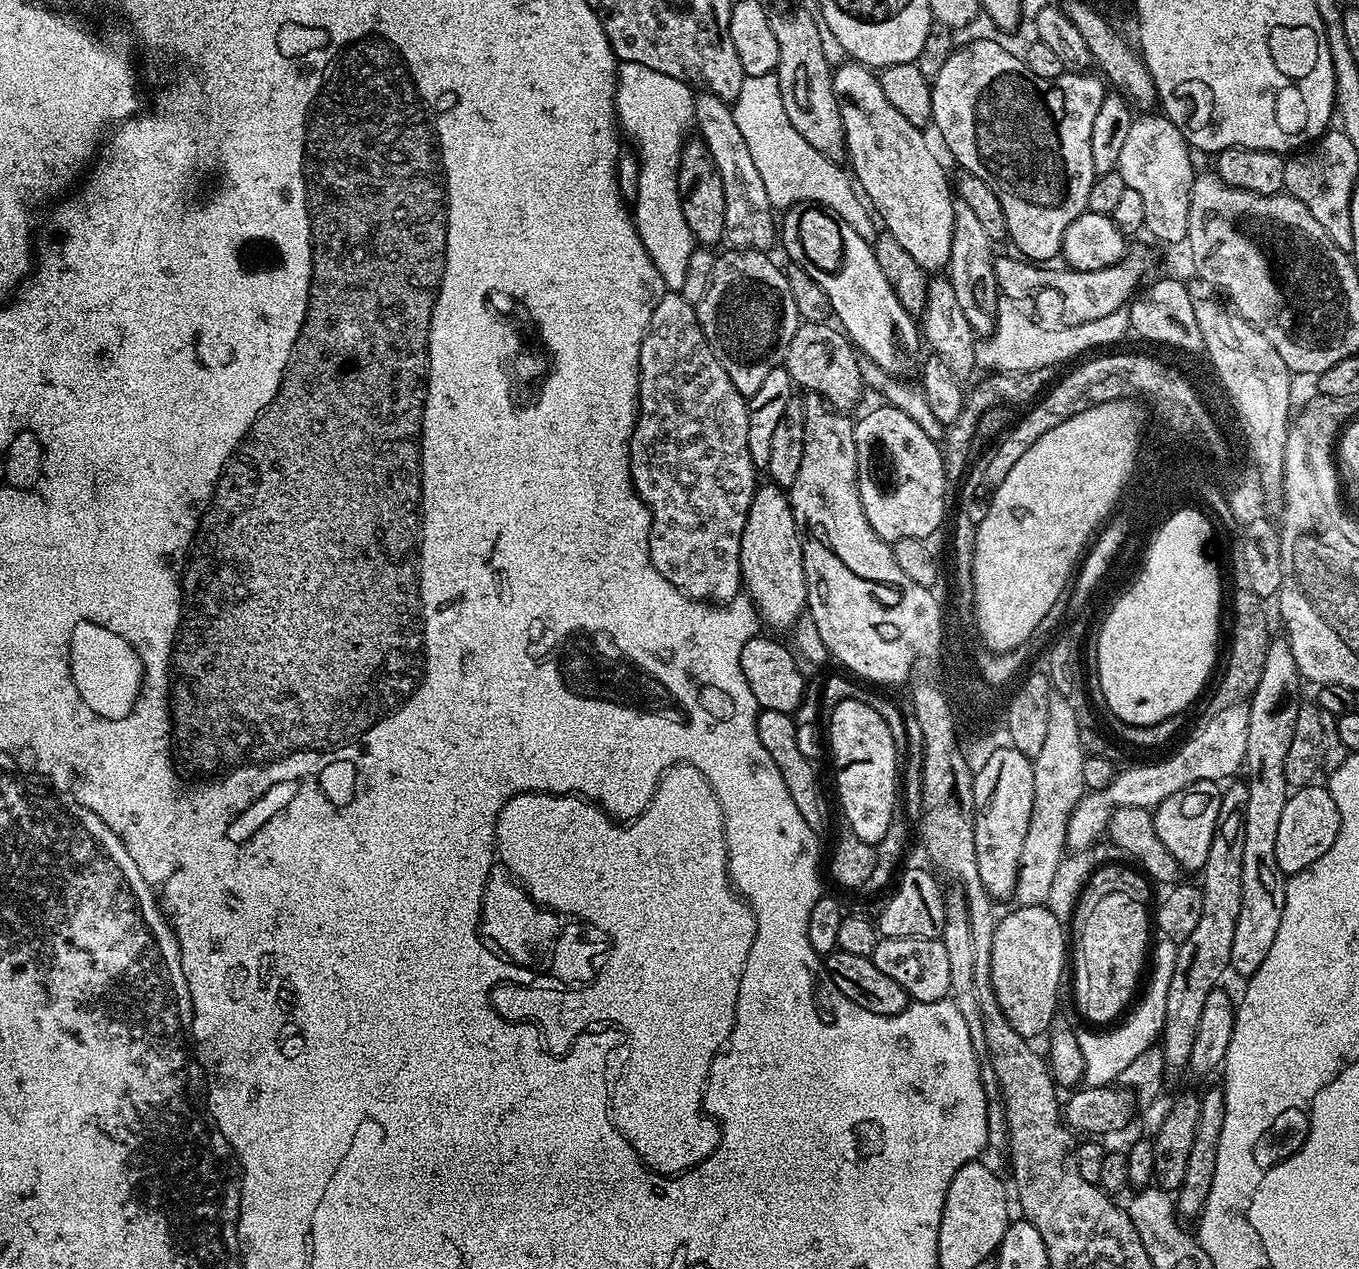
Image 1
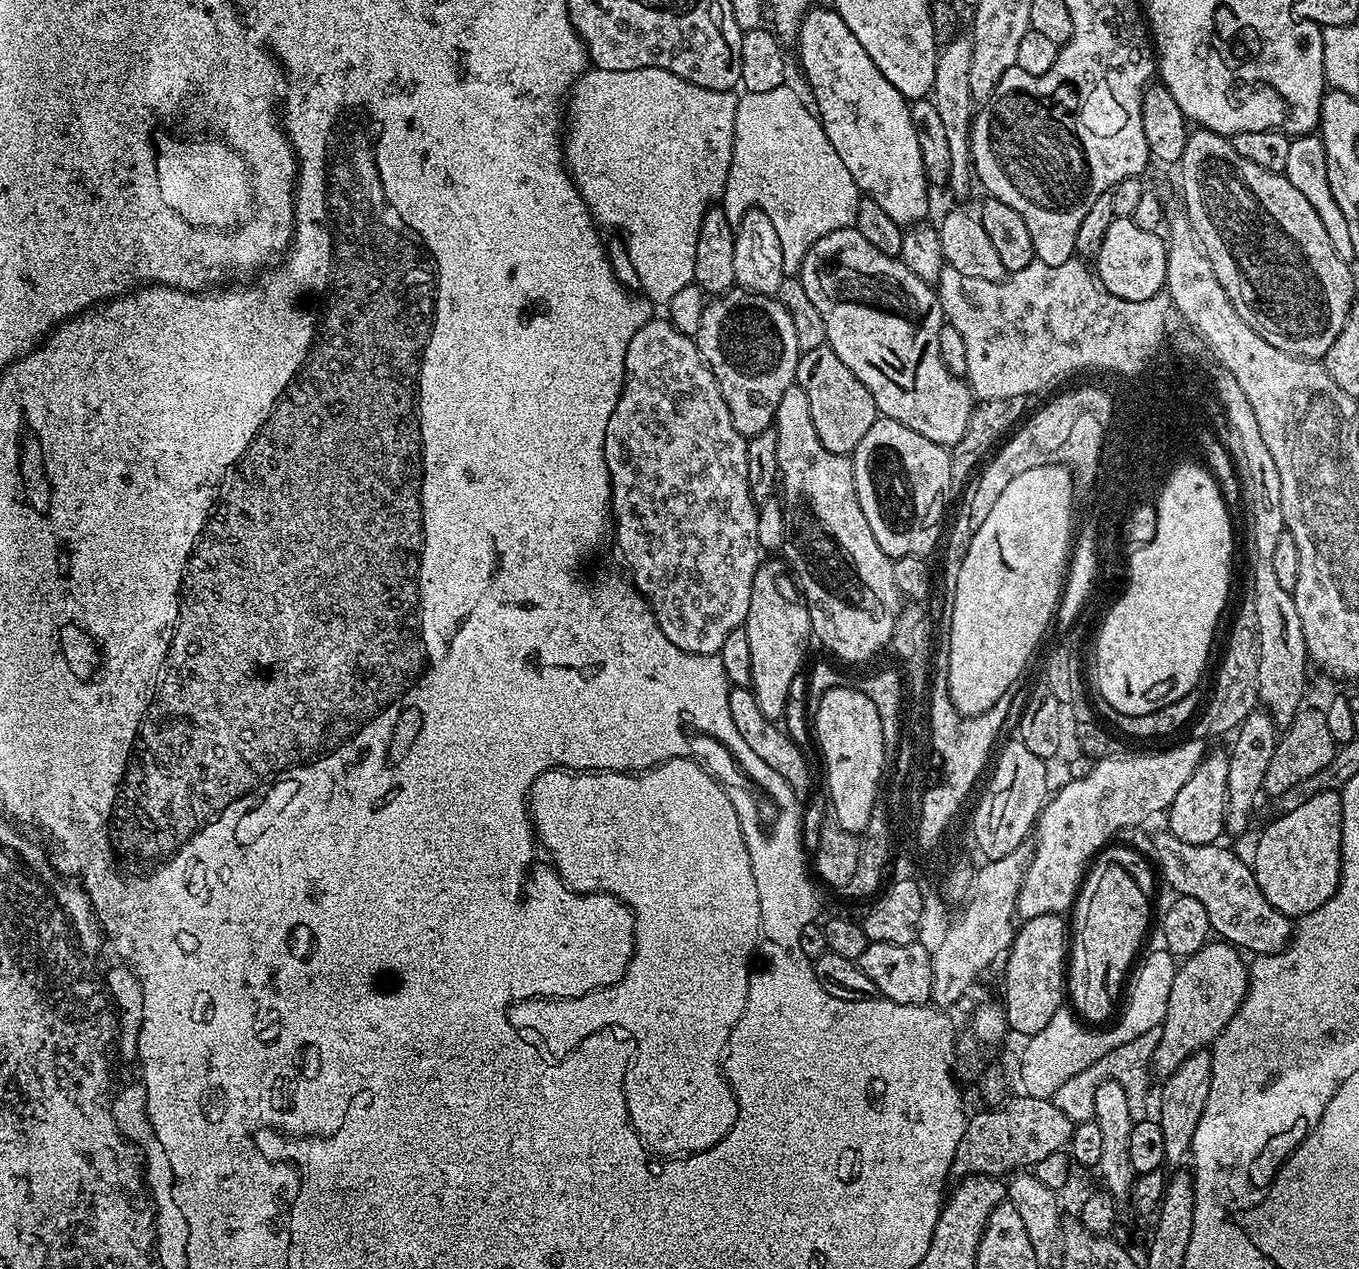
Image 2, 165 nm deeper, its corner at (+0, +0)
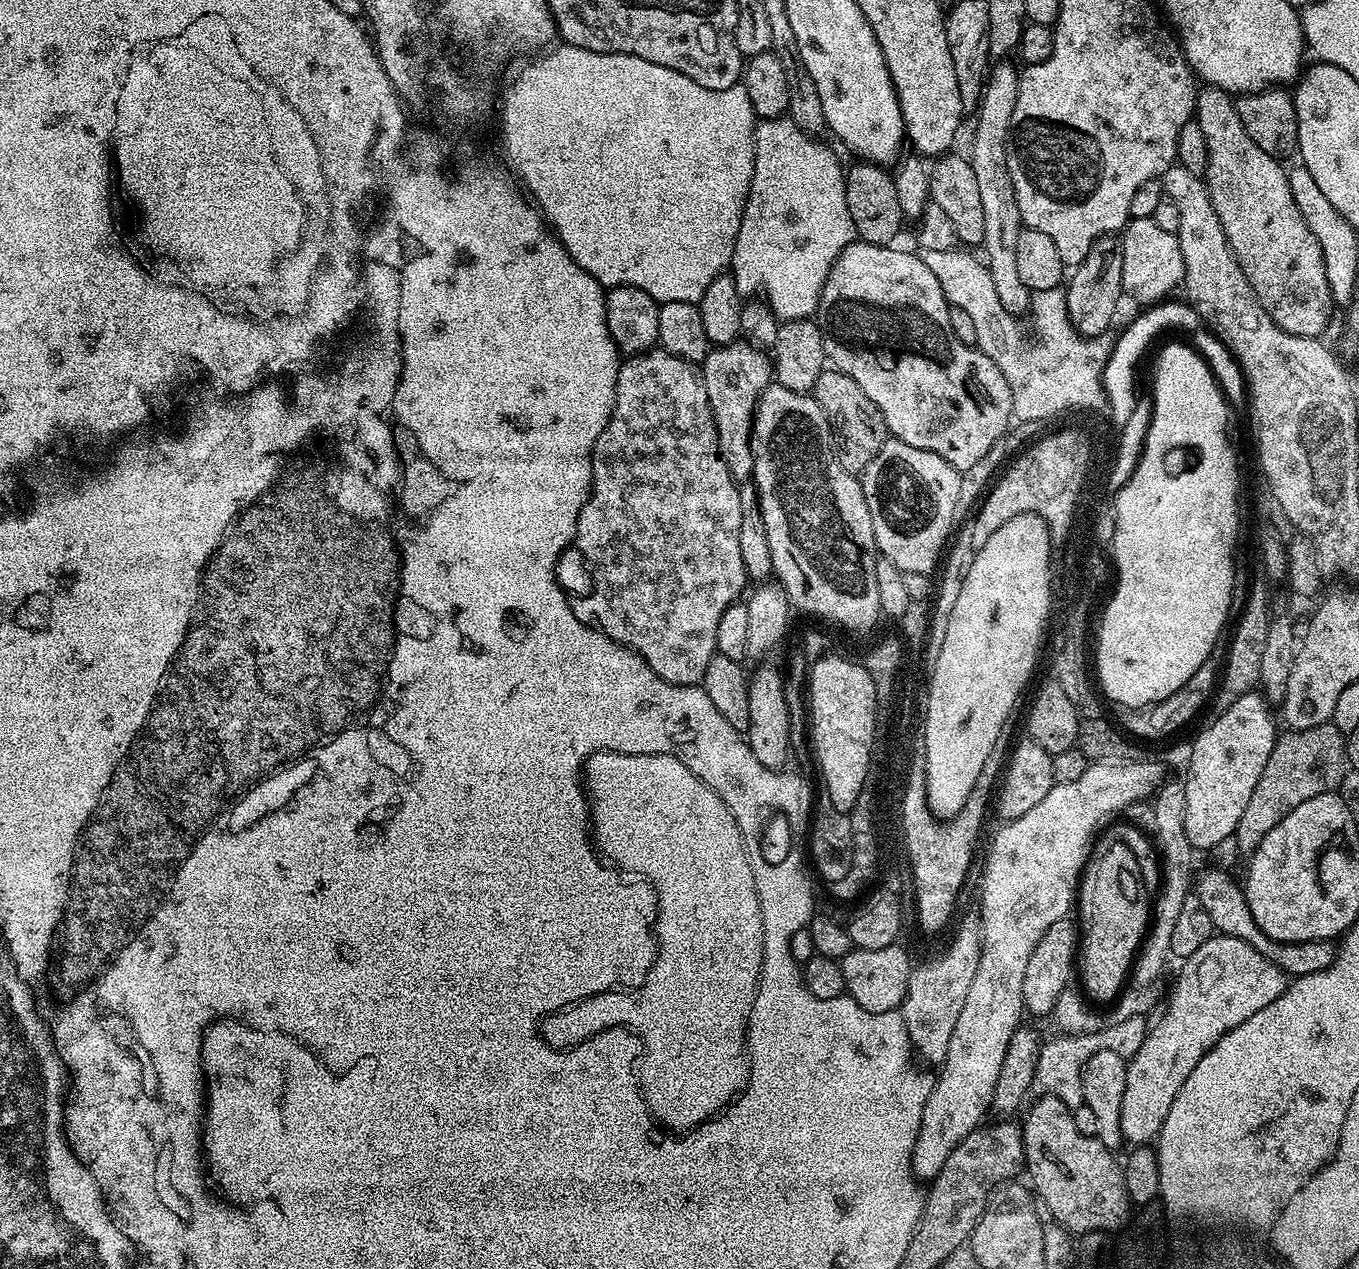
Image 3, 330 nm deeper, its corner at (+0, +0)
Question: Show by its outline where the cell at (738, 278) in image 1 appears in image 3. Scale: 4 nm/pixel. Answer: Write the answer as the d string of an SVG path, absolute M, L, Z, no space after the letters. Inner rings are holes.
M737 338L733 344L716 346L709 351L702 365L702 375L706 398L710 398L710 410L714 414L714 426L718 430L718 450L722 454L722 462L726 462L733 480L751 481L754 470L752 415L756 412L758 398L773 383L773 361L767 351L757 350Z

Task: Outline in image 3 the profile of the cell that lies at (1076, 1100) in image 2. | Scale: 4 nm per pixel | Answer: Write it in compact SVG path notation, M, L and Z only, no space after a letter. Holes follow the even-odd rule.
M1135 1015L1114 1026L1093 1029L1085 1033L1059 1033L1056 1038L1041 1043L1038 1062L1035 1066L1032 1092L1035 1095L1052 1096L1064 1102L1068 1108L1080 1108L1084 1103L1081 1088L1081 1074L1090 1058L1098 1050L1110 1049L1125 1060L1132 1058L1138 1052L1142 1042L1148 1036L1150 1027L1145 1015Z

